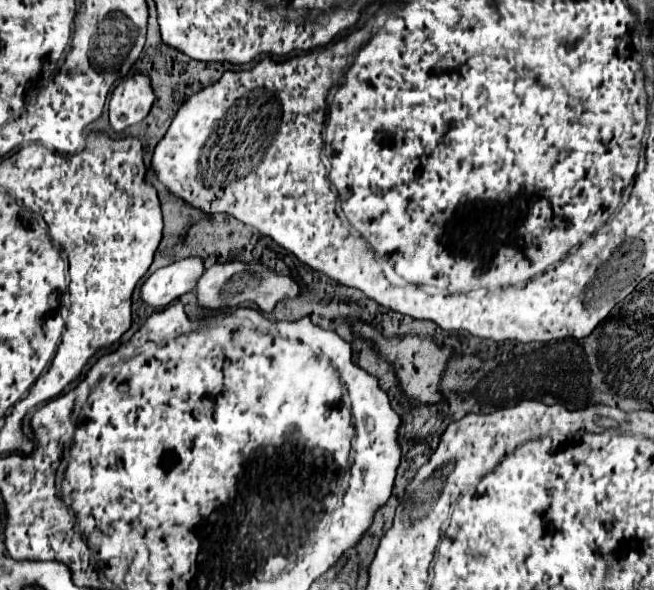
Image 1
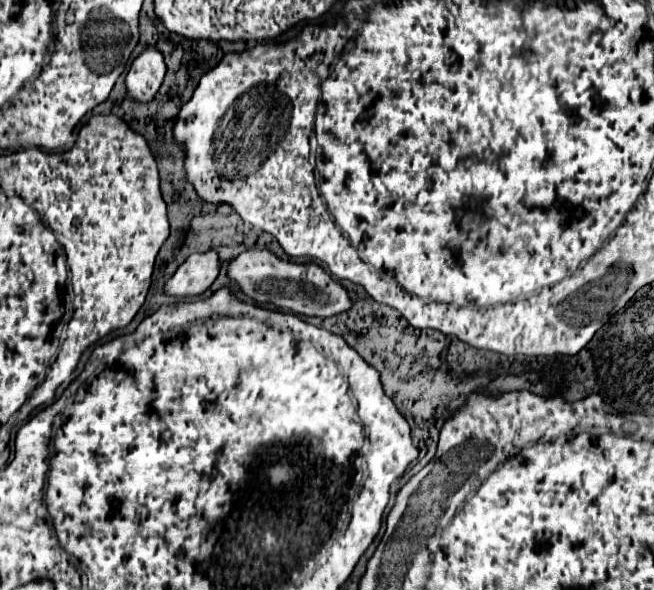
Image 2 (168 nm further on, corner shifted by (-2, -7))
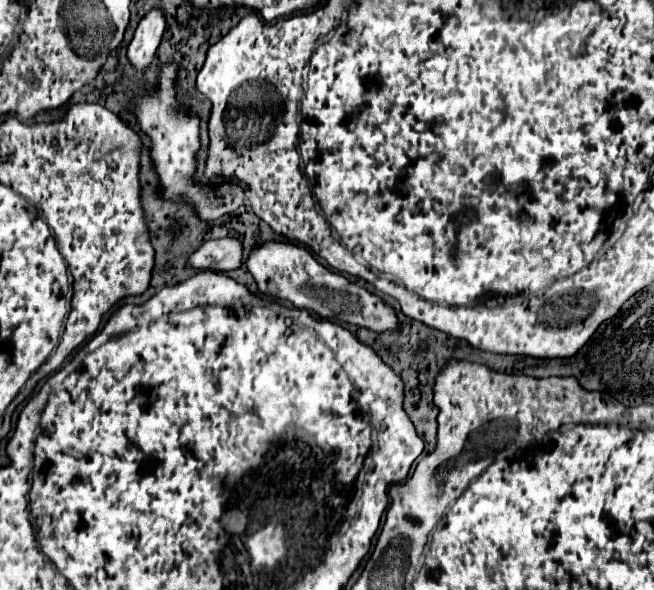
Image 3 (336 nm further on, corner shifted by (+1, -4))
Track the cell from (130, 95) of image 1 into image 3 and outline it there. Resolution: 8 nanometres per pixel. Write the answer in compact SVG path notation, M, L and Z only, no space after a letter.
M153 8L149 10L143 20L139 22L137 30L135 30L135 36L129 44L129 50L127 50L127 56L133 64L145 68L153 62L153 56L155 56L155 50L157 46L161 44L161 36L163 36L163 30L165 30L165 14L161 8Z

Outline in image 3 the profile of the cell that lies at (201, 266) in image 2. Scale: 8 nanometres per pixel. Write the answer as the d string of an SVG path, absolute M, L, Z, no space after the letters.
M221 238L205 242L197 252L189 258L191 266L197 270L217 270L217 272L229 272L237 270L243 264L243 244L237 238Z

